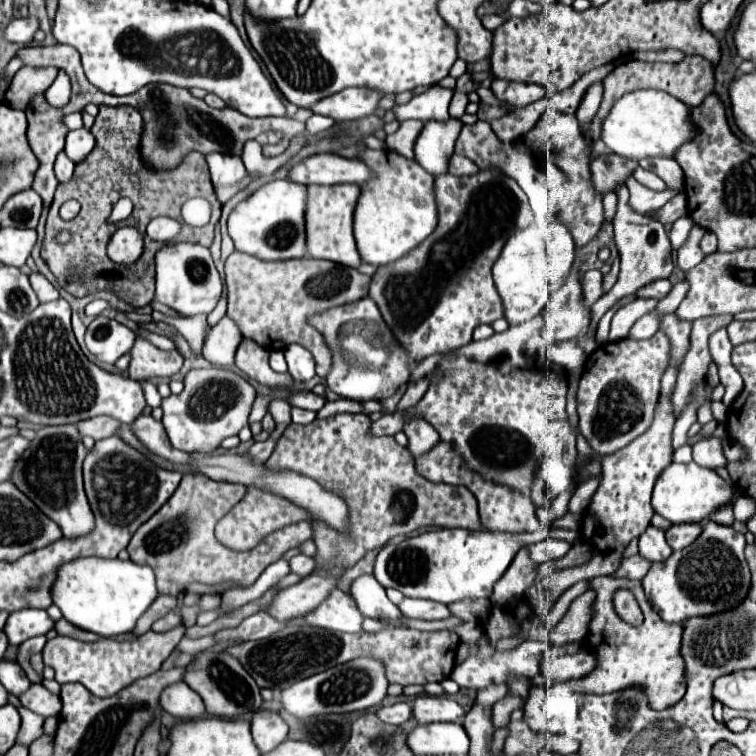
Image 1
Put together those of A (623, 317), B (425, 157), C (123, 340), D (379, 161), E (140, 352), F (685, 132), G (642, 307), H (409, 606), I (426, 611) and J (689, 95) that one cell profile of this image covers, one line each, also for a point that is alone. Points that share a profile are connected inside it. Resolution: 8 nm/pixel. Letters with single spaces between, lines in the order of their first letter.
A G
B
C
D
E
F
H I
J

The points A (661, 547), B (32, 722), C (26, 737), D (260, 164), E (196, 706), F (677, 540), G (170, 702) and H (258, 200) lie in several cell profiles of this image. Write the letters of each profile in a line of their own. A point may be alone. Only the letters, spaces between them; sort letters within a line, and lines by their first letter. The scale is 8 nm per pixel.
A
B C
D
E G
F
H

